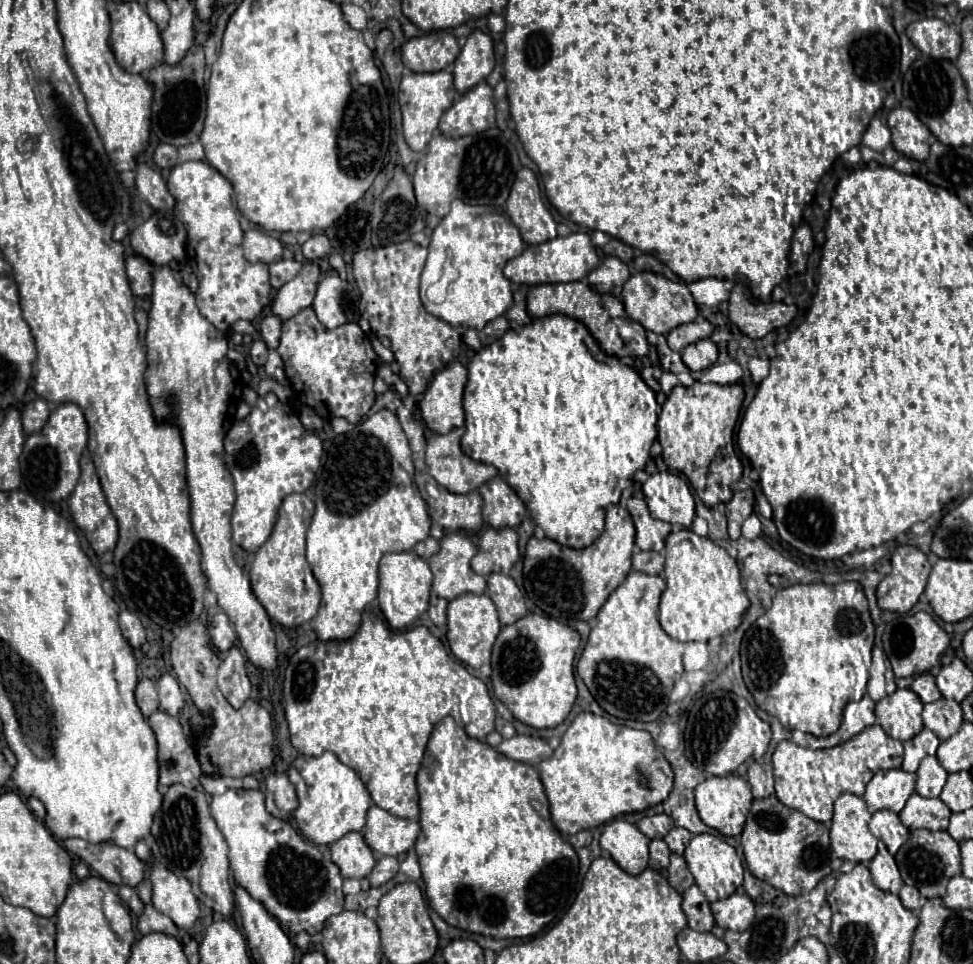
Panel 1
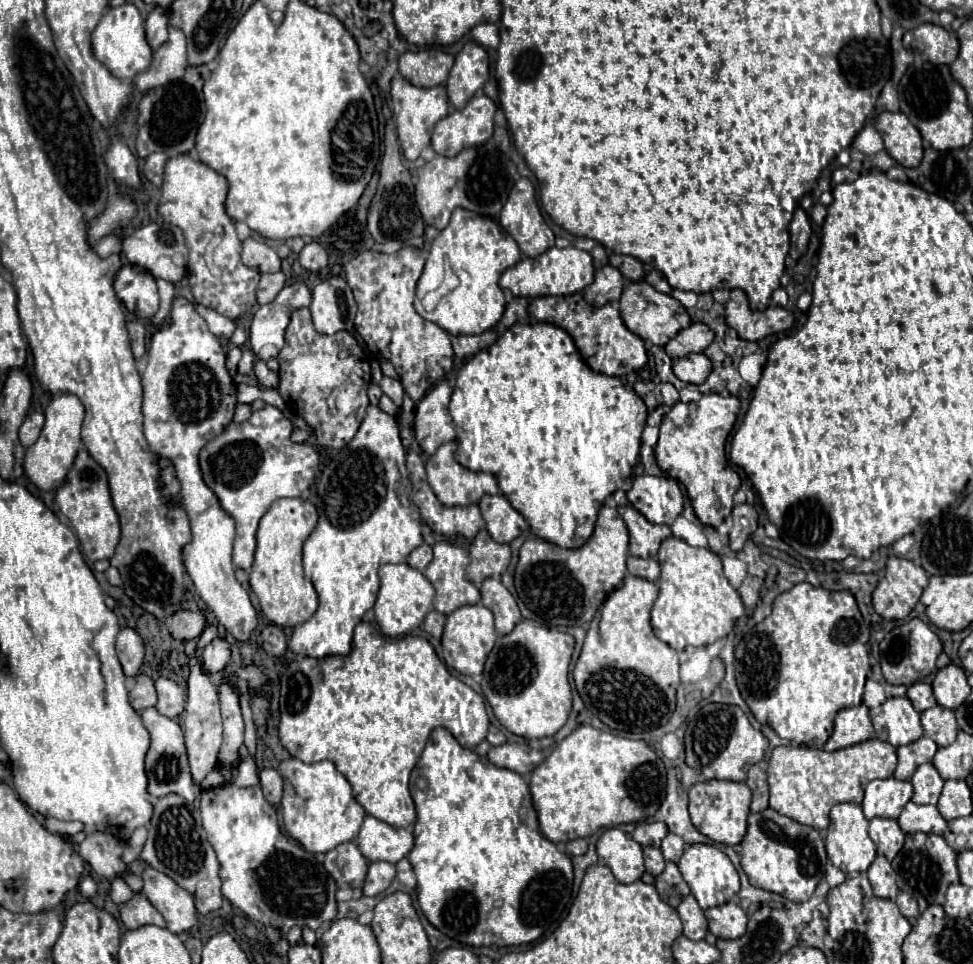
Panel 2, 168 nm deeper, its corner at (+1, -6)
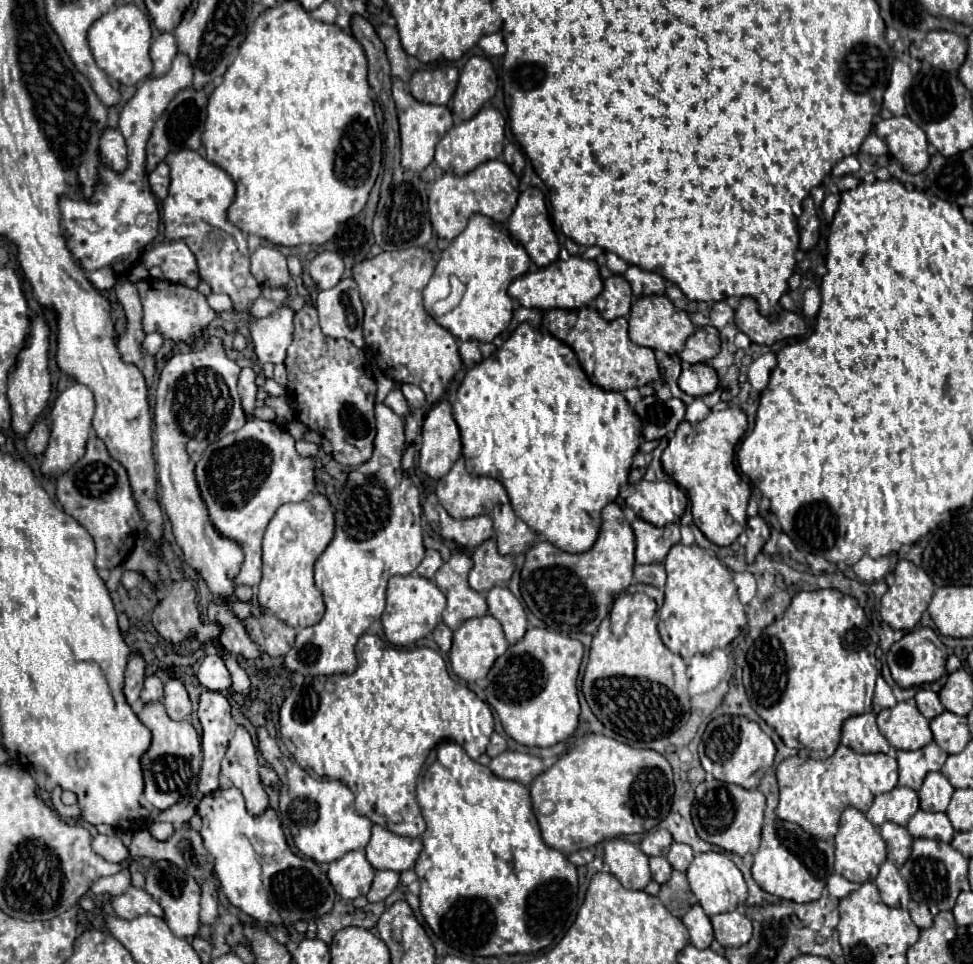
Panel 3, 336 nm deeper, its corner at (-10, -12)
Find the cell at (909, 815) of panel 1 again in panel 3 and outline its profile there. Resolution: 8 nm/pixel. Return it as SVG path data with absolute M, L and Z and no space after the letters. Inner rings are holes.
M918 810L908 822L908 832L914 838L932 838L942 842L952 842L954 828L944 812L924 812Z

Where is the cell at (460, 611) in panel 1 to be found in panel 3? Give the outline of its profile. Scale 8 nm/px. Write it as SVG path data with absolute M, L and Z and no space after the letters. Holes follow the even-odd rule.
M486 614L486 616L480 616L480 618L470 618L458 630L454 630L454 640L452 640L452 648L450 648L452 670L454 670L456 676L460 676L466 682L482 680L482 678L486 678L494 660L500 654L504 654L506 648L508 648L508 642L504 638L500 622L494 616Z

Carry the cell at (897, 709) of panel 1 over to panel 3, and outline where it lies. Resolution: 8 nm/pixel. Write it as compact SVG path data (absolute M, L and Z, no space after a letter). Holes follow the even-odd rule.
M898 702L894 708L882 710L876 721L882 736L896 750L920 750L932 742L930 724L914 702Z

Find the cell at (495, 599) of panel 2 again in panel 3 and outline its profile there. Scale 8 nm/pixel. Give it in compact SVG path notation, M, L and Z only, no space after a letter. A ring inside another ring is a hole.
M494 586L488 592L486 600L488 600L488 612L502 624L508 644L516 644L528 628L526 612L518 602L518 598L508 588Z

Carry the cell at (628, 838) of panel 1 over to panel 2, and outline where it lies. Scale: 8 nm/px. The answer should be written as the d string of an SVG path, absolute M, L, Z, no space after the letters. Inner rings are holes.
M619 827L605 830L597 842L597 854L621 884L639 880L645 872L641 846Z

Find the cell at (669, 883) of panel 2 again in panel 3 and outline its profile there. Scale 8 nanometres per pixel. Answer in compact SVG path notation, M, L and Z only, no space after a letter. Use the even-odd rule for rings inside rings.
M674 872L672 878L666 884L662 884L658 898L678 918L682 918L698 902L690 890L690 884L684 872Z

